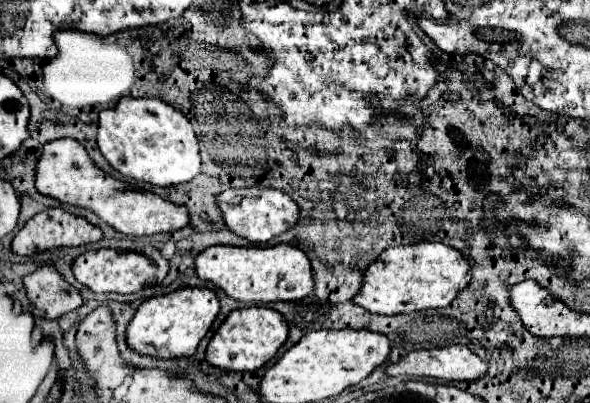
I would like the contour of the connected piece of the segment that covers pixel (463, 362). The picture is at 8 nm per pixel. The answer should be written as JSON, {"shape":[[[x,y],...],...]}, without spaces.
{"shape":[[[449,345],[441,349],[421,349],[415,351],[415,359],[403,359],[399,363],[387,365],[385,373],[395,375],[415,375],[415,377],[435,377],[445,381],[473,381],[487,373],[487,363],[481,361],[467,347]]]}

